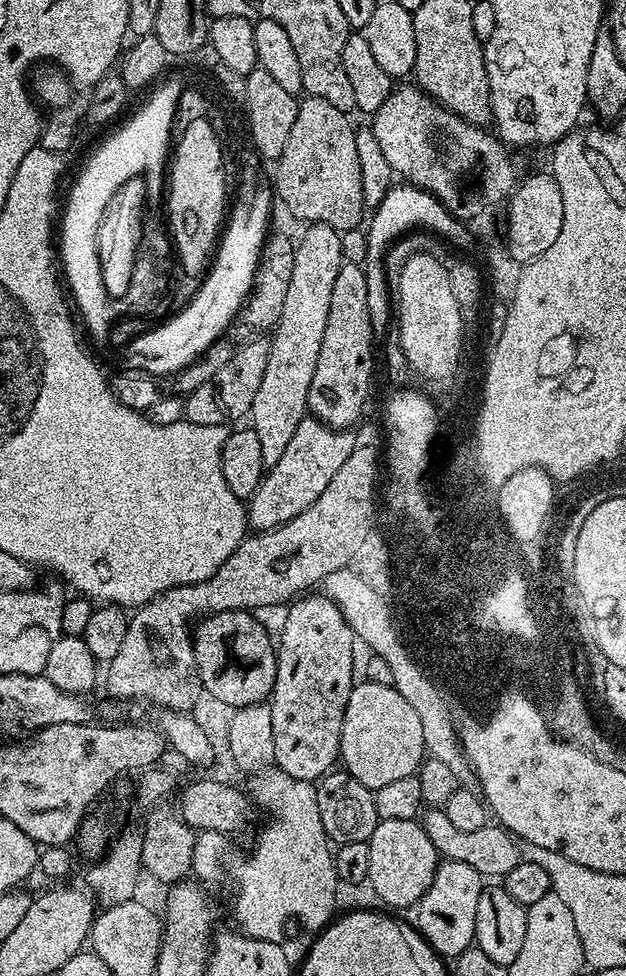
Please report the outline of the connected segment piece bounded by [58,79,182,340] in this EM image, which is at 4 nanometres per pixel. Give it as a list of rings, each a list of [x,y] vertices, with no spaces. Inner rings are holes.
[[[167,80],[155,89],[157,92],[128,121],[125,119],[119,125],[121,128],[109,140],[104,140],[97,146],[96,153],[85,162],[80,177],[72,184],[68,205],[65,208],[63,205],[62,208],[62,219],[58,224],[58,256],[62,261],[62,276],[71,299],[74,304],[76,299],[76,304],[84,315],[84,324],[88,327],[89,334],[96,340],[104,340],[107,336],[109,339],[114,324],[114,300],[109,296],[106,286],[102,286],[102,270],[98,262],[98,230],[110,198],[126,181],[135,176],[145,176],[152,181],[165,175],[166,157],[170,152],[168,135],[172,132],[172,119],[178,113],[182,93],[182,85],[178,81]]]

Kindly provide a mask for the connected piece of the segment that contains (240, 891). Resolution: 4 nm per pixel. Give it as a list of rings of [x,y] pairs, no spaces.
[[[304,782],[299,786],[288,786],[292,788],[276,788],[264,800],[264,806],[272,815],[272,821],[264,828],[264,833],[260,836],[260,841],[256,844],[256,849],[253,850],[249,856],[243,856],[240,852],[235,852],[232,849],[232,844],[227,835],[222,832],[215,832],[214,830],[206,830],[206,846],[204,846],[204,856],[198,860],[200,864],[192,864],[191,875],[204,876],[207,872],[216,872],[219,868],[224,868],[228,864],[228,868],[232,871],[232,880],[236,883],[236,920],[239,931],[246,936],[252,936],[255,940],[265,940],[266,942],[274,942],[275,944],[283,945],[284,941],[284,927],[287,926],[291,920],[297,920],[306,931],[316,934],[321,931],[333,919],[334,913],[332,911],[336,908],[336,888],[338,889],[338,881],[336,879],[336,862],[334,859],[333,849],[330,847],[328,835],[322,830],[322,818],[318,818],[318,802],[316,801],[316,790],[311,783]]]

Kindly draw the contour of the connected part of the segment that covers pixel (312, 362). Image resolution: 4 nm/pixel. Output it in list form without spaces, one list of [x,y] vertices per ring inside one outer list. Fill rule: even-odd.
[[[308,224],[304,237],[295,245],[294,274],[290,274],[290,290],[286,290],[286,302],[282,302],[282,314],[270,336],[270,358],[266,358],[266,374],[258,394],[254,394],[254,406],[250,413],[250,426],[258,434],[265,465],[271,466],[282,458],[282,450],[294,438],[300,423],[308,412],[310,382],[314,382],[314,366],[318,366],[318,350],[322,350],[322,334],[326,334],[326,318],[330,314],[330,294],[334,294],[334,278],[338,278],[340,265],[345,263],[340,245],[341,233],[325,224]]]

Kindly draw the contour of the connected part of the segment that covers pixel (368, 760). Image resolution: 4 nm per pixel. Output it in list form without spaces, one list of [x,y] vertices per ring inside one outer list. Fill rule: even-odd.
[[[365,679],[364,684],[357,683],[350,694],[350,702],[346,702],[346,714],[342,718],[342,734],[340,735],[339,759],[344,760],[343,767],[362,786],[370,789],[378,789],[389,782],[395,782],[398,778],[406,778],[413,775],[419,769],[426,756],[426,749],[422,742],[422,722],[414,706],[398,694],[398,690],[391,684],[376,684]]]

